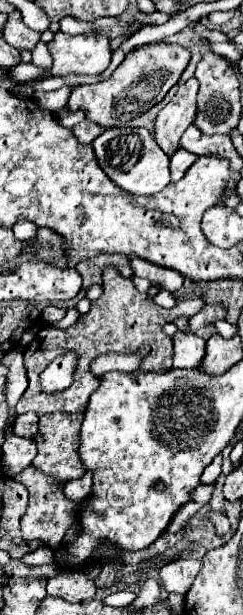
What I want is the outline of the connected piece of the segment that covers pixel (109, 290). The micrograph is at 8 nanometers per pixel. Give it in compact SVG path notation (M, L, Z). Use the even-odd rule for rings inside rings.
M118 275L110 281L104 281L102 297L92 301L92 307L86 315L82 315L68 329L54 329L50 325L42 327L38 331L36 339L24 351L24 365L28 369L30 385L28 385L26 393L22 395L22 399L18 401L16 413L20 415L20 413L34 411L38 415L46 415L52 413L52 411L64 411L64 413L74 413L74 411L82 413L82 411L86 411L92 391L100 385L100 379L94 377L89 369L90 361L94 357L98 357L100 353L110 353L110 351L132 353L136 349L146 349L148 357L144 359L142 369L146 369L146 371L168 371L172 367L172 339L166 337L166 333L162 331L162 325L174 321L180 315L192 317L202 307L204 307L204 299L196 297L196 299L180 301L172 309L164 309L164 307L158 307L148 293L140 293L134 287L132 279L124 279L124 277ZM62 351L76 351L80 355L78 367L74 374L74 382L64 391L48 395L40 387L40 373L48 367L48 363L52 363L52 359L60 357Z

